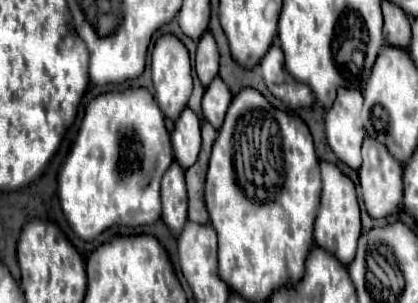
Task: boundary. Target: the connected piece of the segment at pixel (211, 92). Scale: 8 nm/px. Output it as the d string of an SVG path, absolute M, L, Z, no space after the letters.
M221 77L213 79L213 83L205 89L205 95L203 95L203 117L205 117L205 121L209 121L215 129L219 129L223 119L225 119L225 113L227 113L231 99L233 99L233 95L229 93L223 79Z

